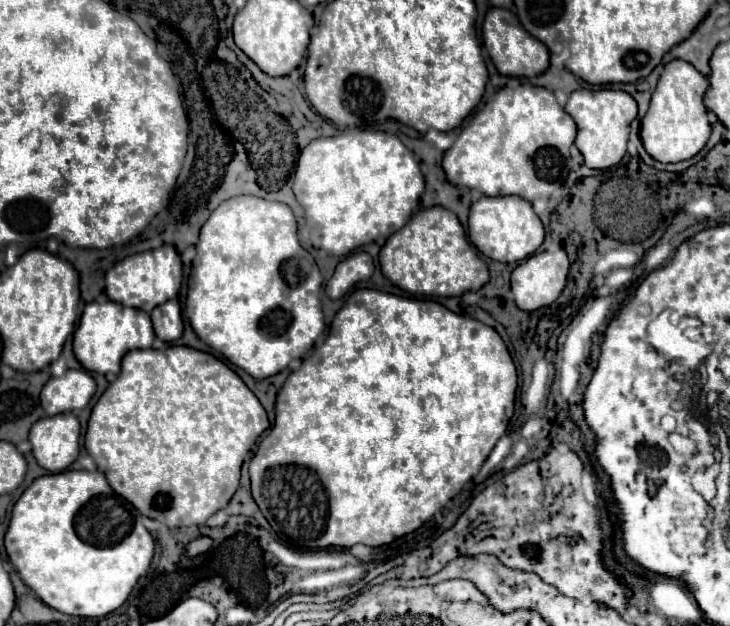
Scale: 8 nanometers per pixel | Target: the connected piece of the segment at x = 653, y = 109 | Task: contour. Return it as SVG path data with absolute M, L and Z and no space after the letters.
M672 60L664 66L658 86L652 94L650 108L640 124L640 138L646 152L658 162L682 162L696 156L708 142L710 122L702 102L708 90L708 78L702 76L690 62Z

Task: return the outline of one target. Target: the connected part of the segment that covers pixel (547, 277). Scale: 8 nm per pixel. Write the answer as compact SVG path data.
M562 250L538 252L538 254L532 254L530 258L526 258L524 262L520 262L512 272L512 294L514 294L516 306L520 310L528 310L528 312L550 306L564 290L568 270L570 270L570 262L568 262L566 252L562 252Z

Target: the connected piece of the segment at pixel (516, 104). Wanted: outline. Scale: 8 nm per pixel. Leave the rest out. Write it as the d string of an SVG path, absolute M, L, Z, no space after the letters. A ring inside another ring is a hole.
M532 84L502 88L474 114L454 146L446 150L442 168L450 184L474 188L484 196L520 196L528 202L550 198L568 176L574 138L572 116L558 106L548 88Z

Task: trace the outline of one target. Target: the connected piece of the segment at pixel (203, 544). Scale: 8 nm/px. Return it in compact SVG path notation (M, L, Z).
M200 536L200 538L192 540L192 542L188 542L188 546L184 548L184 554L188 558L196 558L196 556L206 554L208 550L212 550L212 546L214 546L214 540L210 536Z

